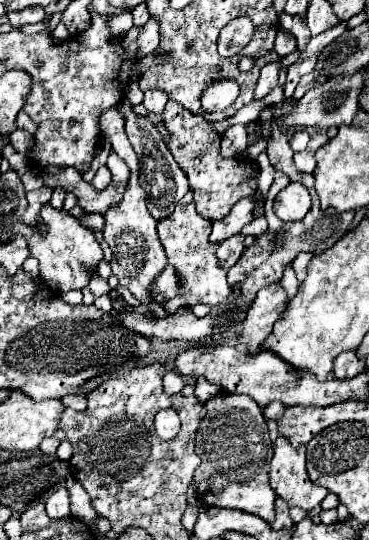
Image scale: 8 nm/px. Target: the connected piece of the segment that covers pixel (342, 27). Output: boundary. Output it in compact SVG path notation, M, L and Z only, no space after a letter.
M338 23L336 27L328 29L326 33L318 35L318 37L312 37L312 39L310 39L310 43L308 43L308 47L306 47L306 51L302 51L302 53L300 53L300 59L306 59L308 55L320 53L328 43L332 43L334 39L338 39L344 31L348 31L348 23Z

